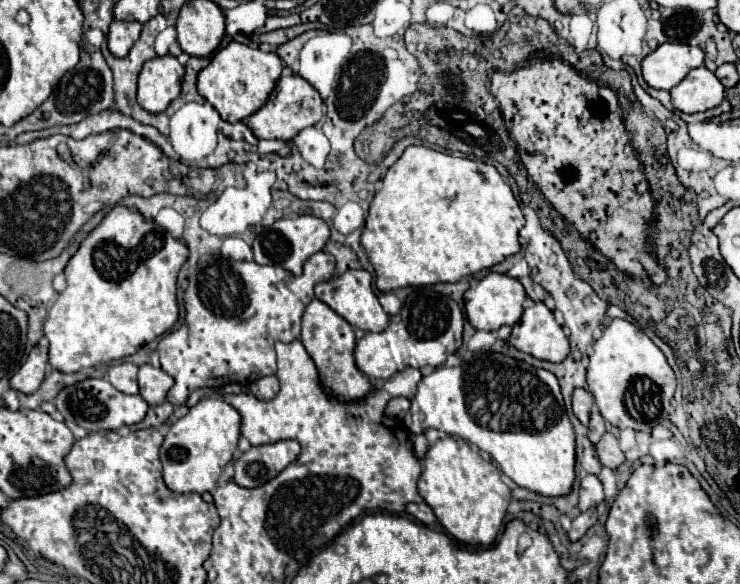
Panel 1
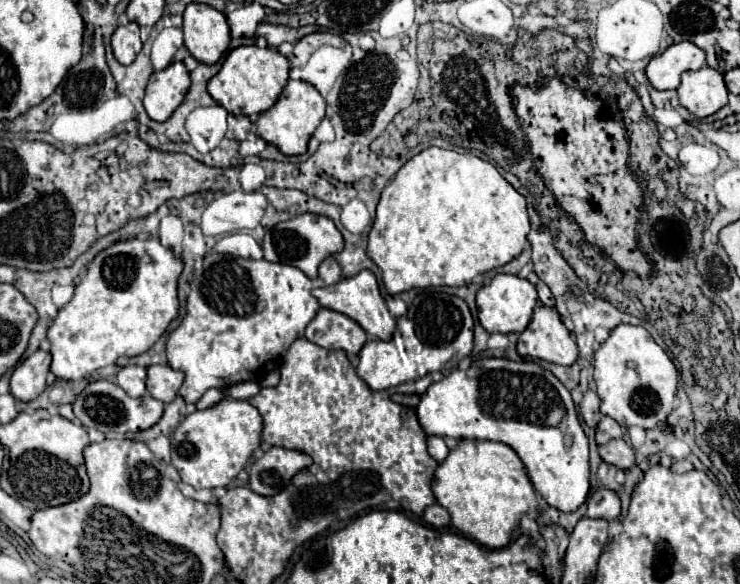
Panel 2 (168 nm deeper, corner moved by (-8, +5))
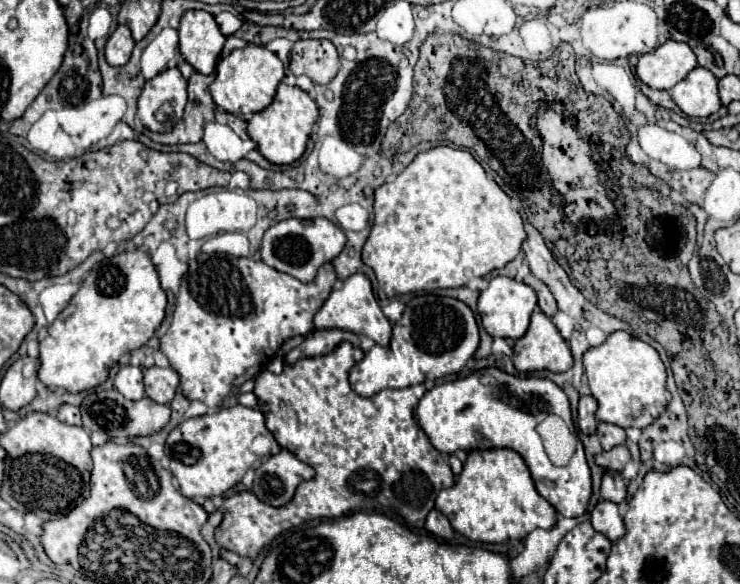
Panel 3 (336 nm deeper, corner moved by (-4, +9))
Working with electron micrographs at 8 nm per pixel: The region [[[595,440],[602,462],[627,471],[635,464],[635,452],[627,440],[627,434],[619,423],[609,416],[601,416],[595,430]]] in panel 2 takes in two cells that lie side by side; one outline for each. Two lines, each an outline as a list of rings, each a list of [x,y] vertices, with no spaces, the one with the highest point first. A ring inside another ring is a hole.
[[[601,416],[595,434],[595,440],[599,446],[609,443],[612,439],[627,437],[625,429],[621,428],[619,423],[609,416]]]
[[[627,437],[612,439],[605,445],[598,447],[602,462],[614,465],[616,469],[627,471],[635,464],[635,452],[630,446]]]

